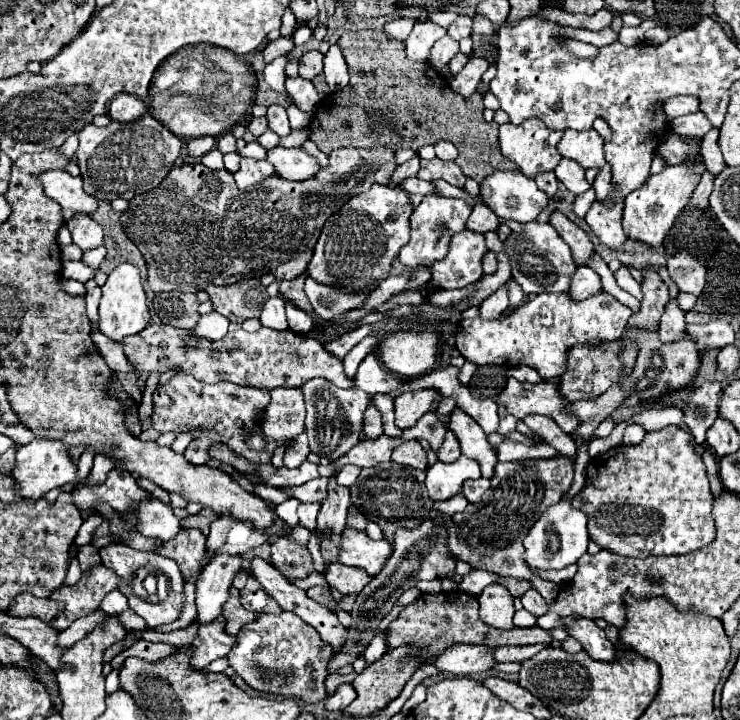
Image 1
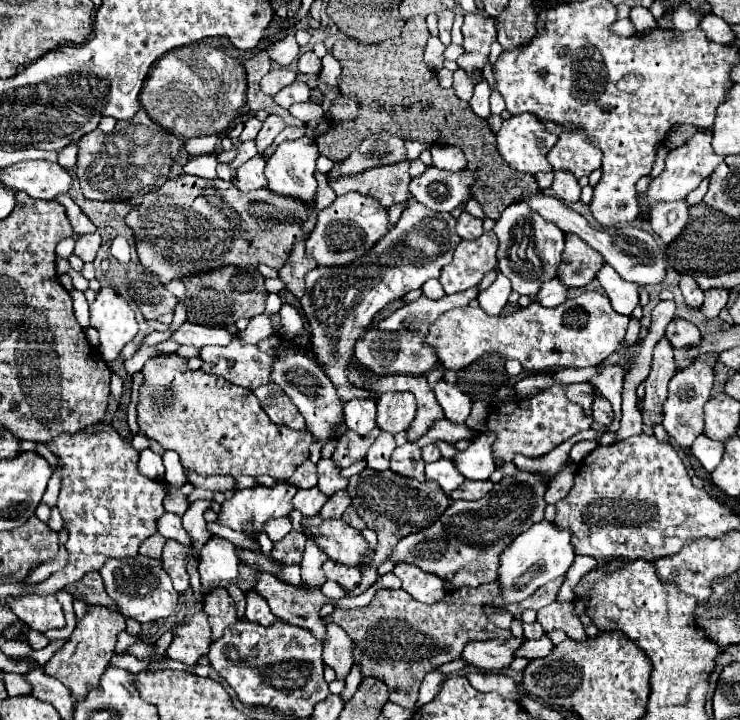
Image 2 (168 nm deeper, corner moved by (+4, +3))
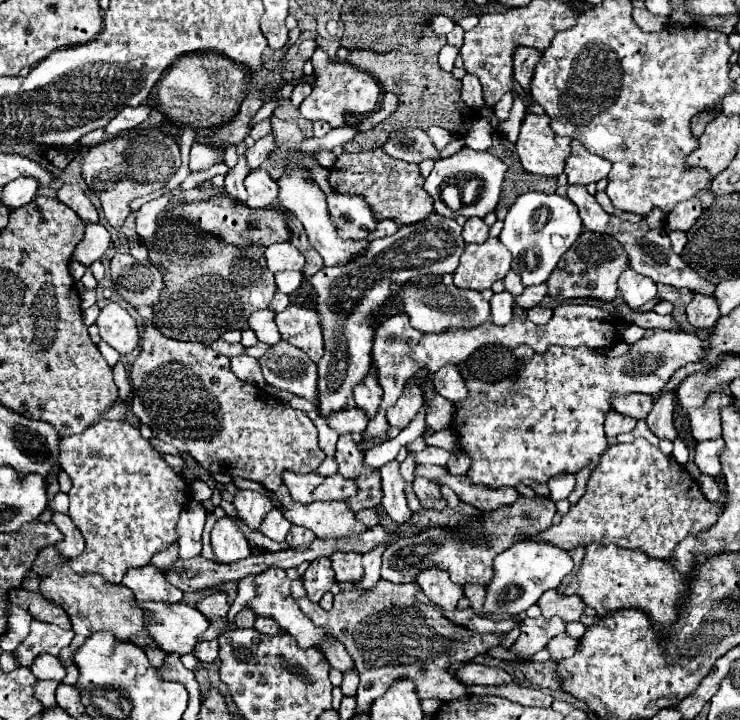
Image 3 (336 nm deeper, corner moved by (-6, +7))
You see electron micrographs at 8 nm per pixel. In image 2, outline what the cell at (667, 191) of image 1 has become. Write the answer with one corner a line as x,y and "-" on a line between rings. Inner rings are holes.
698,131
692,139
686,141
686,145
672,149
666,157
666,167
664,171
650,181
648,191
638,195
638,207
640,207
640,219
648,221
650,219
650,211
656,203
670,203
670,201
678,201
684,199
692,189
696,189
700,185
700,181
704,179
704,175
712,175
712,171
722,163
724,157
716,155
712,145
710,145
710,131

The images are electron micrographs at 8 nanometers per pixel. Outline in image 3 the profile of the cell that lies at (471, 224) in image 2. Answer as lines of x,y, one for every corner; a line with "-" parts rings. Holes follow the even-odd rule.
468,219
462,227
462,237
466,243
484,243
488,239
488,225
482,219

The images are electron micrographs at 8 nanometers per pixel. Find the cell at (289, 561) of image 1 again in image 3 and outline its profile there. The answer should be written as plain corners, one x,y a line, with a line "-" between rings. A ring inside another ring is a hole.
292,525
292,529
286,535
286,543
292,549
300,547
300,545
310,545
314,539
316,539
316,535
312,531
308,531
306,527
298,527
298,525

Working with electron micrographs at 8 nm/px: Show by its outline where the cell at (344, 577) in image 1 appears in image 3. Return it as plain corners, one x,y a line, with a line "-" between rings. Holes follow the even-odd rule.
334,553
330,557
336,581
358,581
364,575
360,553

